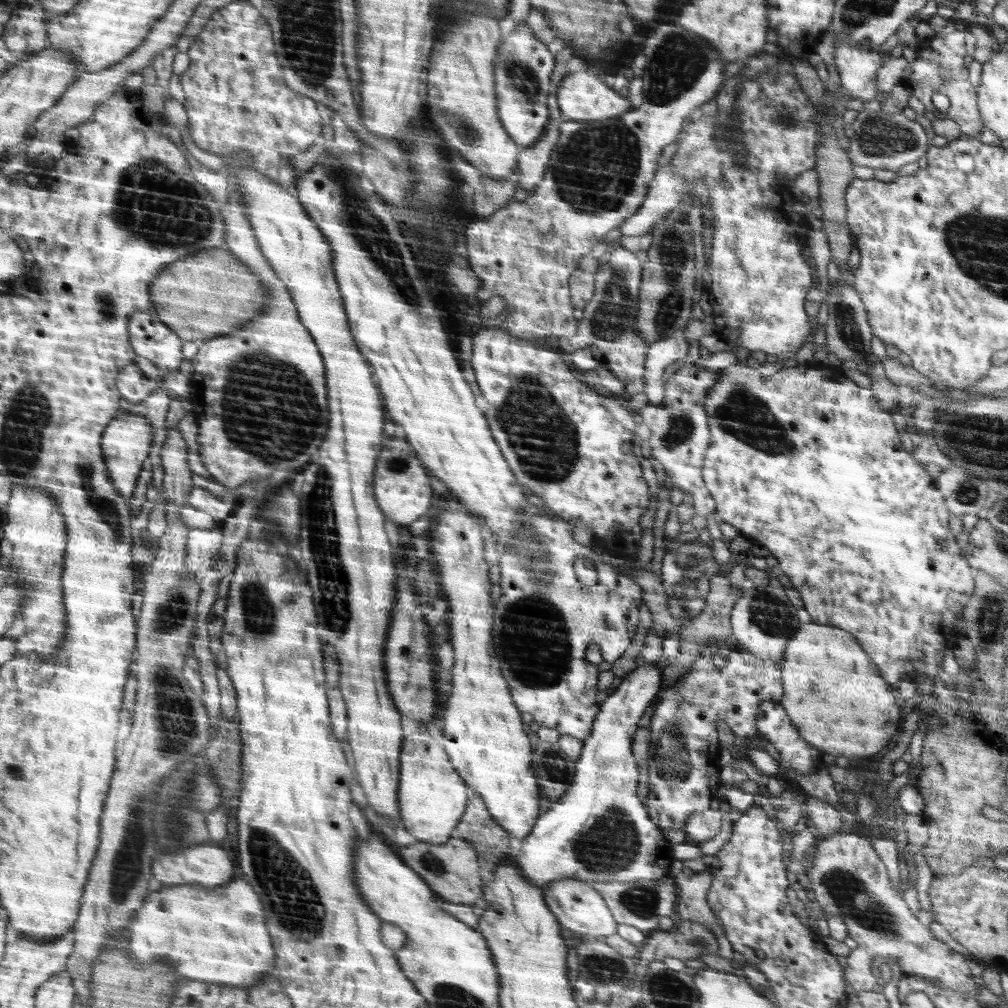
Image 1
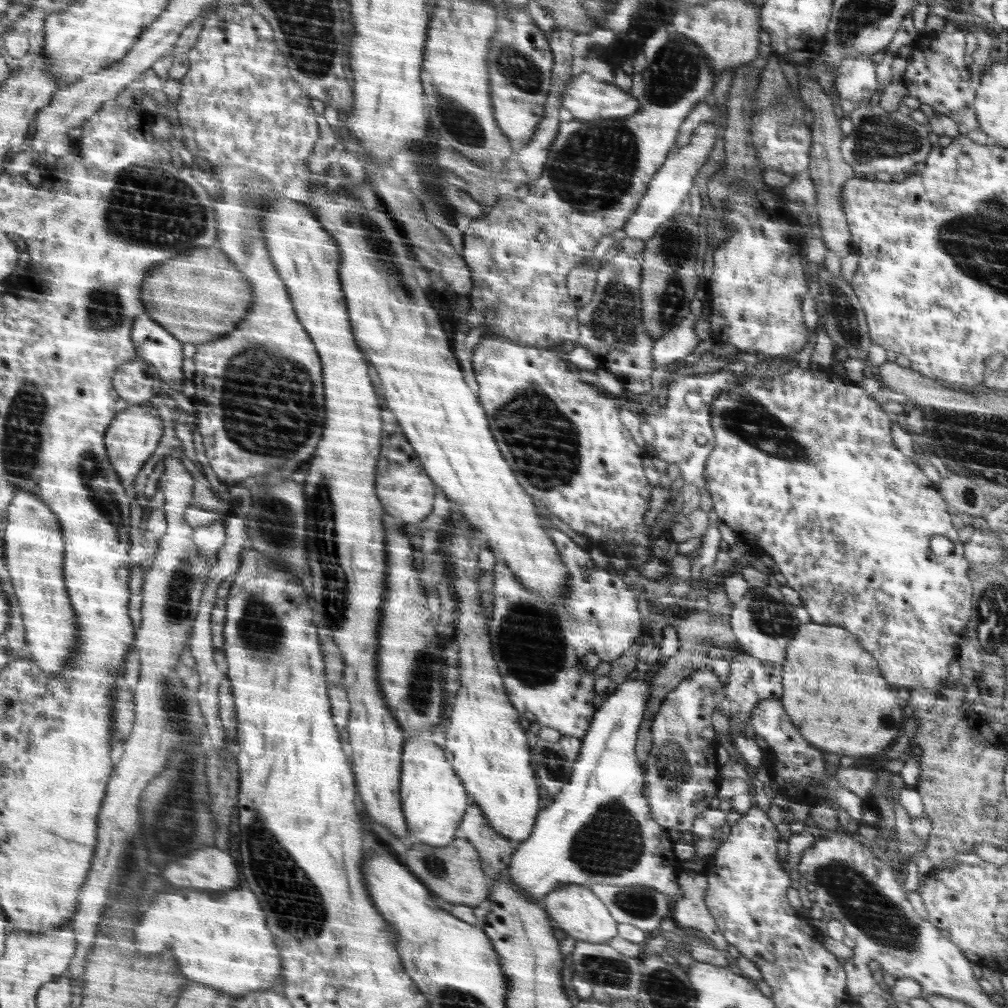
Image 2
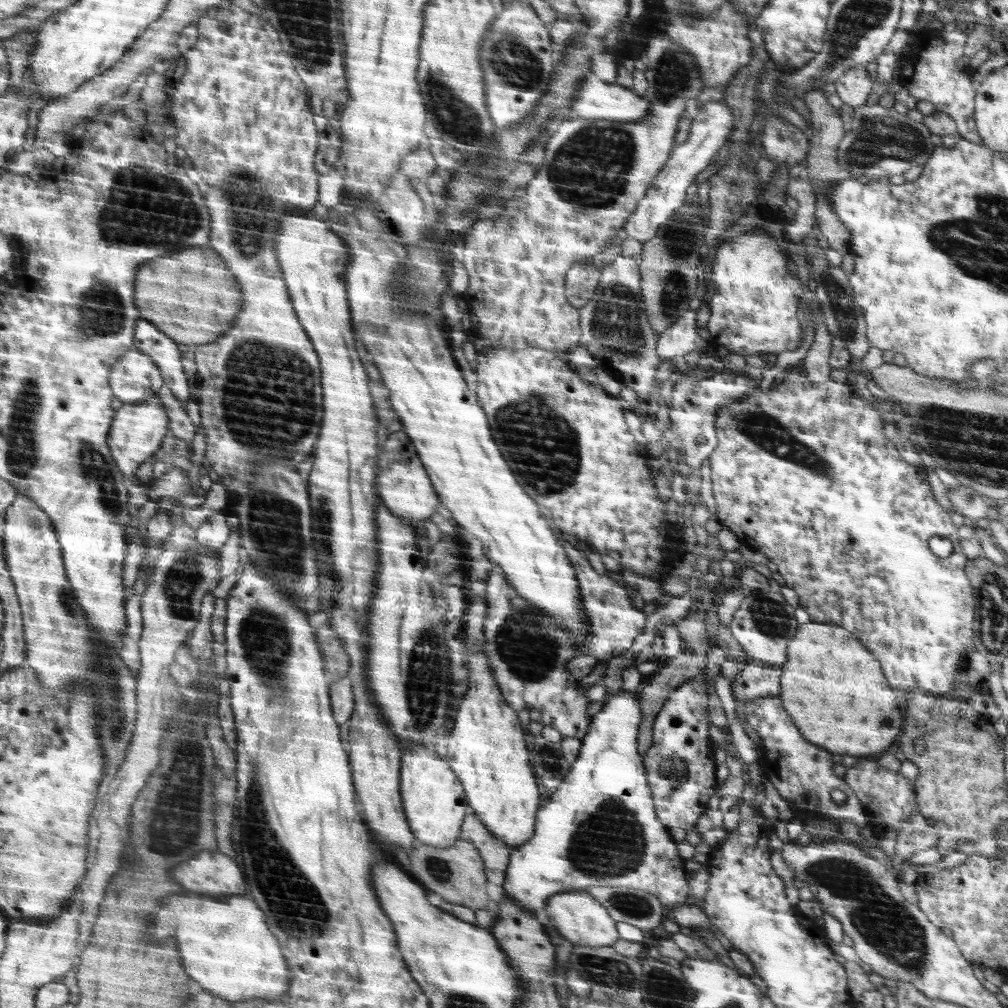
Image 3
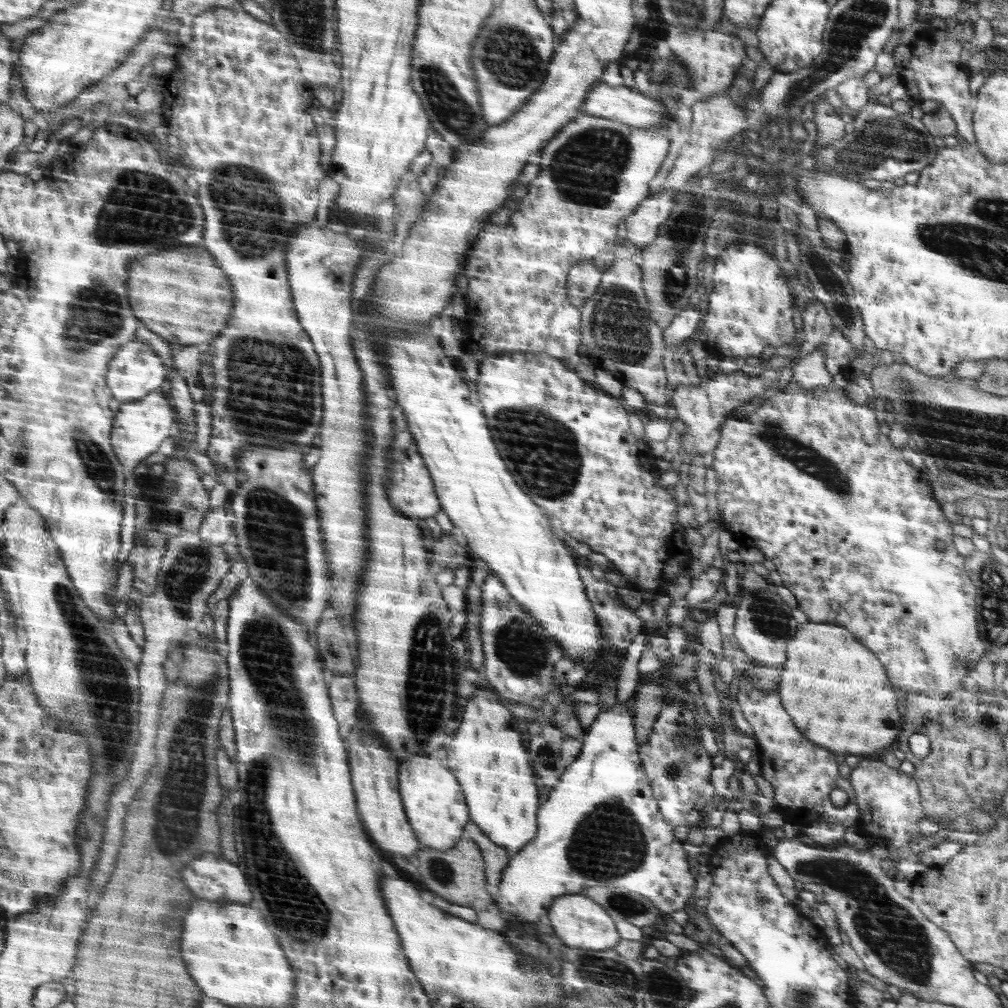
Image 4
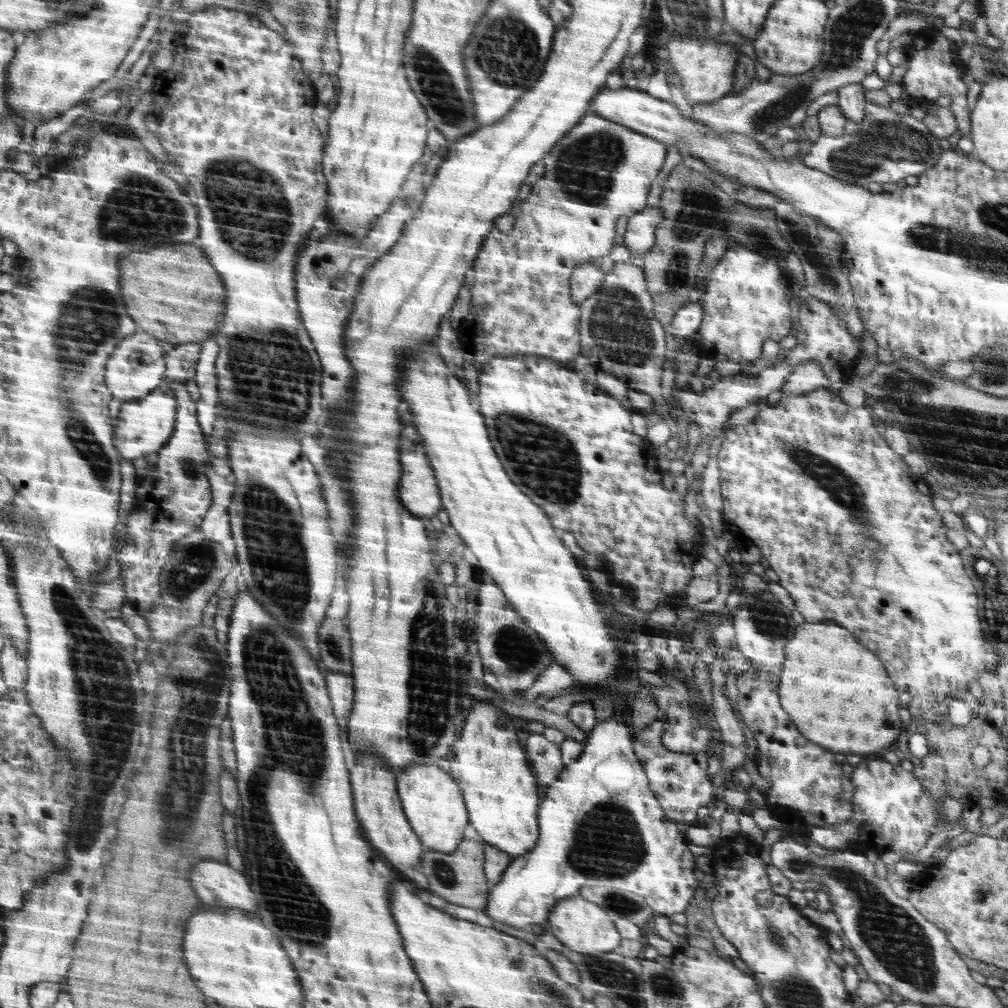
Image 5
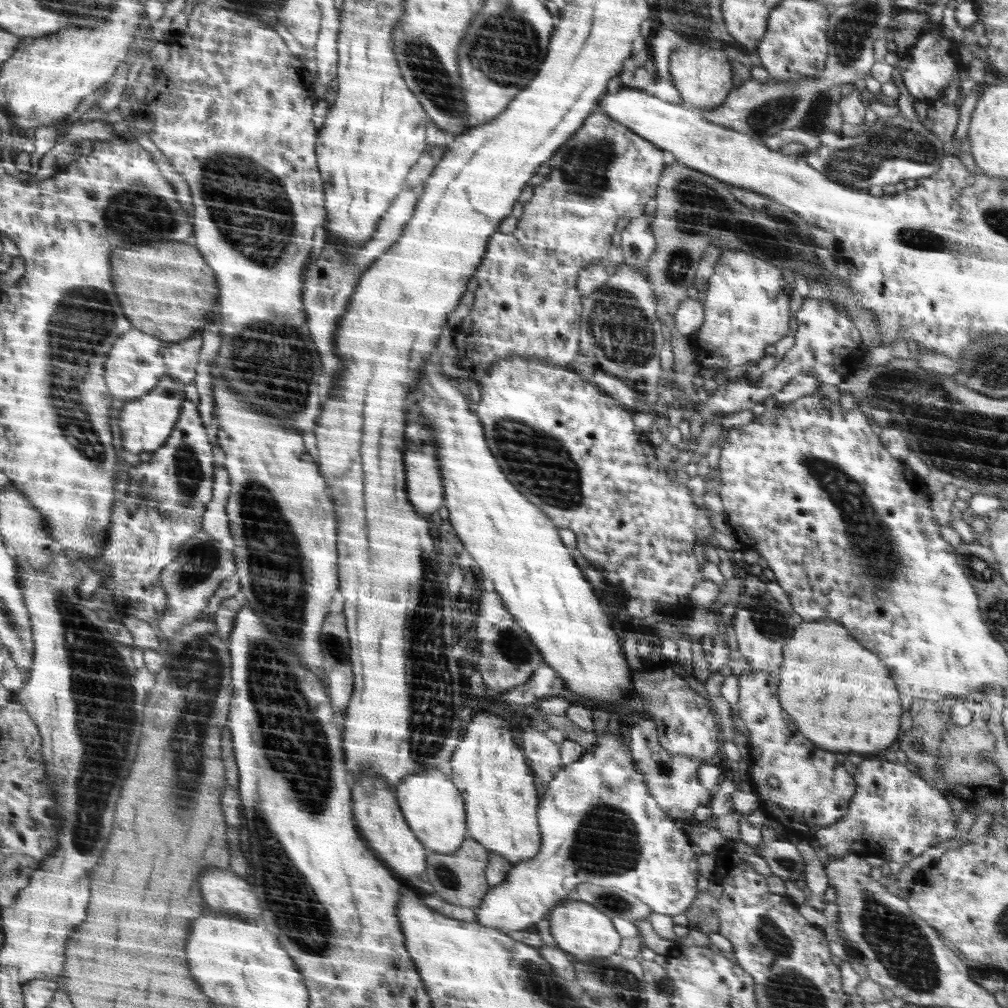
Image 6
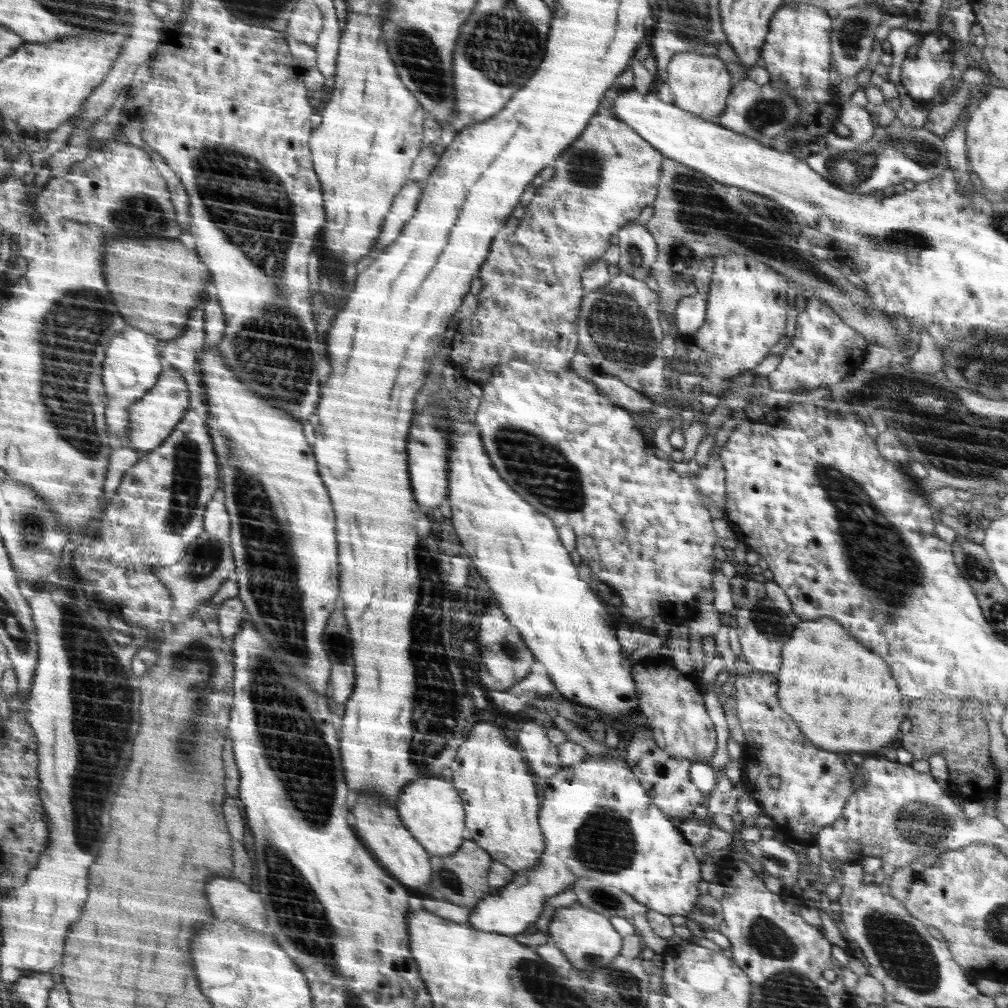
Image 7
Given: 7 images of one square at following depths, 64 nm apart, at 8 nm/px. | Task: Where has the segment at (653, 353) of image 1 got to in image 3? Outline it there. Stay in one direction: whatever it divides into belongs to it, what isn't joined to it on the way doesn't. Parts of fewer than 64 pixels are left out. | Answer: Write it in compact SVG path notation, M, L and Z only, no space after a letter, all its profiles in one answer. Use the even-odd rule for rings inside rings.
M687 310L669 329L658 335L657 354L666 360L680 361L689 352L703 352L708 348L708 340L700 336L696 325L695 310Z

